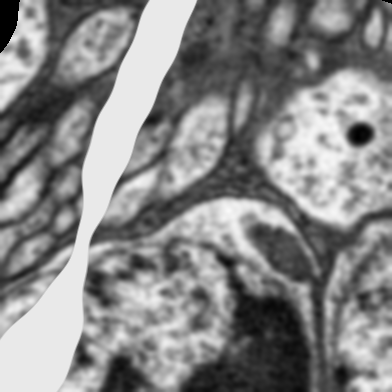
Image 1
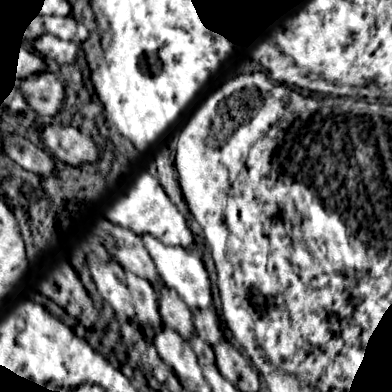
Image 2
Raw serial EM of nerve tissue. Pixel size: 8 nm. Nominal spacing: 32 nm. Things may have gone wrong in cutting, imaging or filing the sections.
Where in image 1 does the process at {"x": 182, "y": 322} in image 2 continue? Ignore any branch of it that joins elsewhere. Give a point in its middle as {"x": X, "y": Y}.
{"x": 65, "y": 183}

